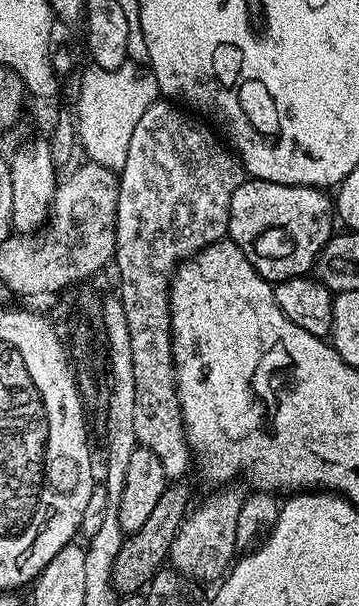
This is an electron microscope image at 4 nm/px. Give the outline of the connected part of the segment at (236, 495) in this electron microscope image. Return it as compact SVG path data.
M228 485L213 491L216 492L197 511L195 508L185 518L184 524L176 530L172 542L171 566L181 575L197 581L216 578L219 580L231 568L238 555L238 513L244 504L245 492L240 492L236 485Z

